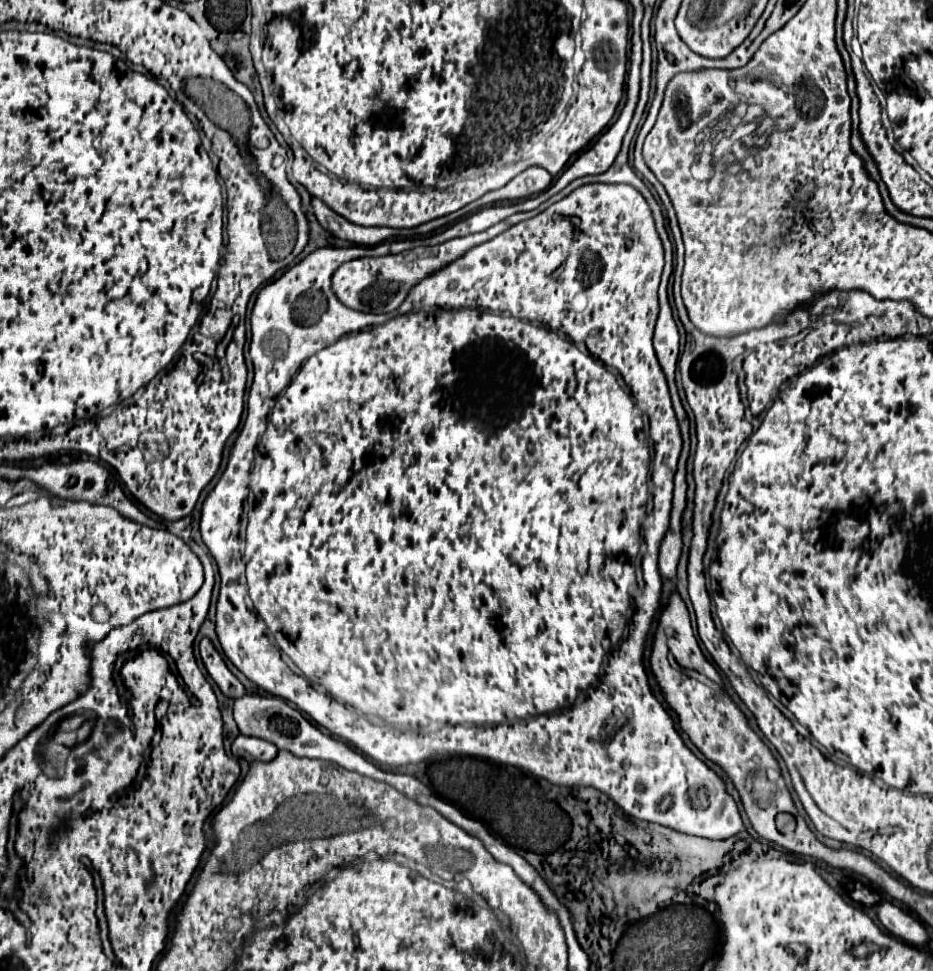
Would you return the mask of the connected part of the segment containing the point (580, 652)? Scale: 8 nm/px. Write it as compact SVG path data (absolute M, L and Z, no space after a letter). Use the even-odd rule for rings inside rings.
M591 183L591 185L581 185L581 187L577 187L577 189L575 189L575 191L573 191L573 193L569 193L569 195L567 195L567 197L565 197L565 199L561 199L561 201L557 201L557 203L553 203L553 205L551 205L551 207L547 207L547 211L543 211L543 213L539 213L539 215L535 215L535 217L533 217L533 219L527 219L527 221L521 221L521 223L517 223L517 225L513 225L513 227L509 227L509 229L507 229L507 231L503 231L503 233L499 233L499 235L497 235L497 237L493 237L493 239L491 239L491 241L489 241L489 243L487 243L487 241L485 241L485 243L481 243L481 245L477 245L477 247L473 247L473 249L469 249L469 251L467 251L467 253L465 253L465 255L461 255L461 257L459 257L459 259L455 259L455 261L451 261L451 263L449 263L449 265L445 265L445 267L441 267L441 269L437 269L437 271L433 271L433 273L431 273L431 275L429 275L429 277L425 277L425 279L423 279L423 281L419 281L419 285L413 285L413 287L411 287L411 291L409 291L409 293L407 293L407 297L405 297L405 301L403 301L403 303L401 303L401 307L399 307L399 309L395 309L395 311L393 311L393 313L387 313L387 315L369 315L369 313L359 313L359 311L355 311L355 309L349 309L349 307L345 307L345 305L343 305L343 303L339 303L339 299L337 299L337 297L335 297L335 293L333 293L333 291L331 291L331 285L329 285L329 283L331 283L331 275L333 275L333 271L335 271L335 269L337 269L337 267L339 267L339 265L341 265L341 263L345 263L345 261L351 261L351 259L359 259L359 257L373 257L373 255L387 255L387 253L401 253L401 251L405 251L405 249L411 249L411 247L415 247L415 245L423 245L423 241L443 241L443 239L441 239L441 237L439 237L439 235L435 235L435 237L425 237L425 239L407 239L407 241L393 241L393 243L381 243L381 245L375 245L375 247L321 247L321 249L315 249L315 251L313 251L313 253L309 253L309 255L307 255L307 257L303 257L303 259L301 259L301 261L299 261L299 263L297 263L297 265L295 265L295 267L291 267L291 269L289 269L289 271L285 271L285 273L283 273L283 275L281 275L281 277L279 277L279 279L275 279L275 281L271 281L271 283L267 283L267 285L263 285L263 287L261 287L261 291L259 291L259 293L257 293L257 301L255 301L255 307L253 307L253 313L251 313L251 333L253 333L253 335L251 335L251 347L249 347L249 353L251 353L251 359L253 359L253 371L255 371L255 375L253 375L253 385L251 385L251 389L249 389L249 403L247 403L247 407L249 407L249 415L247 415L247 421L245 421L245 425L243 425L243 429L241 429L241 433L239 433L239 437L237 437L237 439L235 439L235 443L233 443L233 447L231 447L231 453L229 453L229 461L227 461L227 467L225 467L225 471L223 471L223 475L221 475L221 477L219 477L219 481L217 481L217 485L215 485L215 487L213 487L213 491L211 491L211 493L209 493L209 495L207 495L207 499L205 499L205 501L203 501L203 509L201 509L201 537L203 537L203 543L205 543L205 545L207 545L207 549L209 549L209 553L211 553L211 555L213 555L213 557L215 557L215 561L217 561L217 567L219 567L219 575L221 575L221 591L219 591L219 599L217 599L217 617L215 617L215 627L217 627L217 635L219 635L219 641L221 641L221 647L223 647L223 653L225 653L225 655L227 655L227 659L229 659L229 661L231 661L231 663L233 663L233 665L235 665L235 667L237 667L237 669L239 669L239 671L241 671L241 673L243 673L243 675L245 675L245 677L247 677L247 679L249 679L249 681L253 681L253 683L255 683L255 685L257 685L257 687L261 687L261 689L265 689L265 691L267 691L267 693L271 693L271 695L275 695L275 697L281 697L281 699L285 699L285 701L291 701L291 703L295 703L295 705L297 705L297 707L299 707L299 709L301 709L301 711L303 711L303 713L307 713L307 715L309 715L309 717L311 717L311 719L313 719L313 721L315 721L315 723L319 723L319 725L321 725L321 727L325 727L325 729L327 729L327 731L329 731L329 733L333 733L333 735L335 735L335 737L339 737L339 739L343 739L343 741L345 741L345 743L351 743L351 747L355 747L355 749L357 749L357 751L361 751L361 753L363 753L363 755L367 755L367 757L369 757L369 759L373 759L373 761L375 761L375 763L379 763L379 765L385 765L385 767L407 767L407 765L419 765L419 763L431 763L431 761L433 761L433 759L437 759L437 757L439 757L439 755L441 755L441 759L447 759L447 757L451 757L451 755L465 755L465 757L481 757L481 759L489 759L489 761L493 761L493 763L501 763L501 765L513 765L513 767L517 767L517 769L525 769L525 771L529 771L529 773L533 773L533 775L537 775L537 777L543 777L543 779L547 779L547 781L551 781L551 783L555 783L555 785L563 785L563 787L595 787L595 789L599 789L599 791L601 791L601 793L605 793L605 795L609 795L609 797L611 797L611 799L613 799L613 801L615 801L615 803L617 803L617 805L619 805L619 807L621 807L621 809L623 809L623 811L625 811L625 813L627 813L627 815L631 815L631 817L635 817L635 819L641 819L641 821L649 821L649 823L657 823L657 825L663 825L663 827L669 827L669 829L675 829L675 831L681 831L681 833L687 833L687 835L697 835L697 837L707 837L707 839L729 839L729 837L733 837L733 835L737 835L737 833L739 833L739 831L743 831L743 819L741 819L741 813L739 813L739 807L737 807L737 803L735 803L735 799L733 799L733 797L731 797L731 795L729 795L729 793L727 793L727 785L725 785L725 781L723 781L723 779L721 779L721 777L719 777L719 775L717 775L717 773L715 773L715 771L713 771L713 769L711 769L711 767L707 767L707 765L705 765L705 761L701 761L701 759L699 759L699 757L697 757L697 755L695 755L695 753L693 753L693 751L691 751L691 749L689 749L689 747L687 747L687 745L685 745L685 741L683 741L683 739L681 739L681 735L679 735L679 731L677 731L677 729L675 729L675 721L673 721L673 719L671 719L671 715L669 715L669 711L667 711L667 709L665 709L665 707L663 707L663 703L661 703L661 701L659 701L659 699L657 699L657 697L655 697L655 695L653 695L653 691L651 691L651 685L649 685L649 675L647 675L647 669L645 669L645 665L643 665L643 651L645 651L645 639L647 639L647 635L649 635L649 631L651 631L651 623L653 623L653 619L655 619L655 615L657 615L657 613L659 613L659 609L661 609L661 589L663 589L663 581L661 581L661 573L659 573L659 565L657 565L657 563L659 563L659 547L661 547L661 541L663 541L663 537L665 537L665 533L667 533L667 531L669 531L669 517L671 517L671 507L673 507L673 477L675 477L675 469L677 469L677 461L679 461L679 455L681 455L681 447L683 447L683 439L681 439L681 431L679 431L679 421L677 421L677 415L675 415L675 411L673 411L673 405L671 405L671 397L669 397L669 389L667 389L667 379L665 379L665 373L663 373L663 369L661 369L661 367L659 367L659 361L657 361L657 355L655 355L655 349L653 349L653 331L655 331L655 321L657 321L657 315L659 315L659 297L657 297L657 289L659 289L659 281L661 281L661 275L662 275L662 271L663 271L663 245L662 245L662 242L661 242L661 239L659 239L659 235L657 235L657 231L655 231L655 223L653 223L653 217L651 217L651 209L649 209L649 205L647 205L647 201L645 201L645 199L643 199L643 195L641 195L641 193L639 193L639 191L637 191L637 189L635 189L635 187L631 187L631 185L603 185L603 183ZM581 339L583 339L583 341L585 341L585 345L587 345L587 349L589 349L589 351L591 351L591 355L585 355L585 353L581 353L581 351L579 351L579 349L577 349L577 347L575 347L575 345L573 345L573 343L577 343L577 341L581 341ZM603 361L605 361L605 363L607 363L607 365L613 365L613 367L617 367L617 369L619 369L619 372L618 372L618 374L619 374L619 375L620 375L620 373L621 373L621 375L623 375L623 379L625 379L625 383L627 383L627 385L629 385L629 388L628 388L628 386L627 386L627 385L626 385L626 384L625 384L625 386L621 386L621 383L619 383L619 381L617 381L617 377L615 377L615 375L613 375L613 373L609 373L609 371L607 371L607 365L605 365L605 363L603 363ZM597 395L603 395L603 403L597 403ZM639 409L641 409L641 411L643 411L643 413L647 413L647 417L649 417L649 425L651 425L651 439L655 439L655 475L653 475L653 483L655 483L655 489L653 489L653 511L651 511L651 515L647 515L647 511L645 511L645 509L647 509L647 501L649 501L649 497L651 497L651 491L649 491L649 473L651 473L651 441L649 441L649 439L647 439L647 433L645 433L645 431L643 431L643 413L641 413L641 411L639 411ZM243 501L245 501L245 505L247 505L247 507L245 507L245 513L243 513L243 517L245 517L245 521L247 521L247 523L245 523L245 527L243 527L243 539L245 539L245 540L241 540L241 535L239 535L239 533L240 533L240 532L239 532L239 521L241 521L241 514L242 514L242 509L243 509ZM641 541L645 541L645 543L647 543L647 551L645 551L645 555L643 555L643 579L645 579L645 589L643 589L643 595L639 595L639 599L633 599L633 595L635 595L635 591L637 591L637 577L635 577L635 571L637 571L637 563L639 563L639 561L641 561L641 553L639 553L639 549L641 549ZM635 603L637 603L637 611L635 611L635 619L633 619L633 623L631 623L631 631L629 631L629 635L627 635L627 639L623 639L623 631L625 631L625 629L627 629L627 625L629 625L629 617L631 617L631 615L633 615L633 609L635 609ZM615 645L619 645L619 647L617 647L617 649L615 649L615 655L611 655L611 661L609 661L609 667L607 667L607 679L603 679L603 681L601 681L601 677L603 677L603 669L601 669L601 665L603 665L603 659L605 659L605 657L607 657L607 653L611 653L611 649L613 649L613 647L615 647ZM283 653L285 653L285 655L287 655L287 657L289 657L289 659L291 659L291 661L293 661L293 663L295 663L295 665L297 665L297 667L299 667L299 669L301 669L301 673L303 673L303 677L301 677L301 675L297 675L297 673L295 673L295 671L293 671L293 669L291 669L291 667L289 667L289 665L287 665L287 661L285 661L285 659L283 659ZM567 667L569 667L569 671L571 671L571 673L573 673L573 675L571 675L571 681L569 681L569 675L567 675L567 671L563 671L563 669L567 669ZM599 681L601 681L601 685L599 685L599 689L597 689L597 691L595 691L595 693L591 693L591 691L587 691L587 689L589 689L589 687L591 687L591 685L595 685L595 683L599 683ZM571 691L587 691L587 693L581 693L581 695L587 695L587 697L585 697L585 700L584 700L584 701L581 701L581 695L571 695ZM607 725L608 725L608 726L610 726L610 729L611 729L611 732L612 732L612 733L613 733L613 734L610 734L610 733L609 733L609 732L607 732L607 728L606 728L606 729L605 729L605 732L606 732L606 734L604 734L604 736L600 736L600 730L601 730L601 728L602 728L602 727L607 727Z

